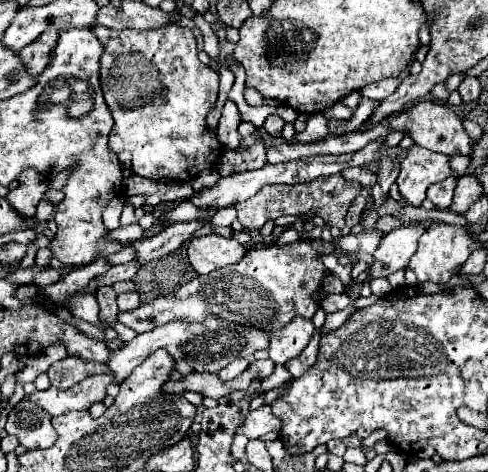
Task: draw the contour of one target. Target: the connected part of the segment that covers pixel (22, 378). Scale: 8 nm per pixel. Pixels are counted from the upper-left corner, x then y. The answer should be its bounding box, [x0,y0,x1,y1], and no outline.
[16,347,64,385]

